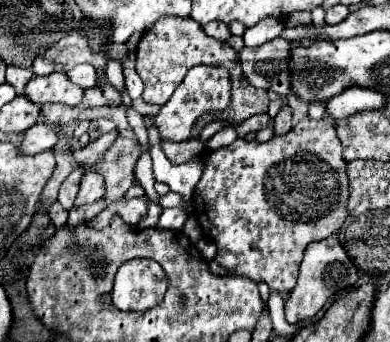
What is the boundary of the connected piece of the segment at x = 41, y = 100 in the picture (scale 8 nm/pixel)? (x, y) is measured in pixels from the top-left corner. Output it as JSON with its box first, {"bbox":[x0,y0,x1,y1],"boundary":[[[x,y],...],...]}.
{"bbox":[24,72,84,106],"boundary":[[[54,72],[54,74],[48,74],[48,76],[32,76],[30,82],[26,84],[24,96],[38,106],[44,106],[44,104],[50,104],[50,102],[78,106],[82,102],[84,88],[70,82],[66,78],[66,74]]]}

